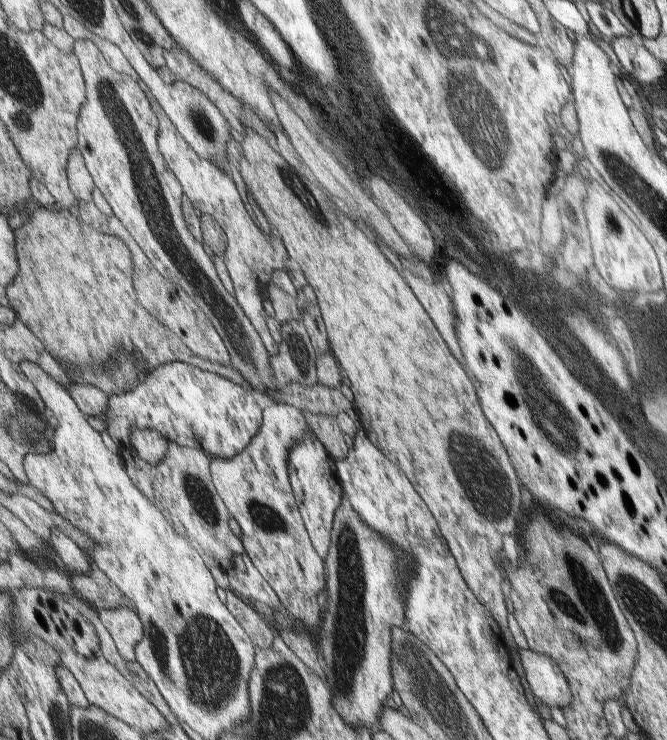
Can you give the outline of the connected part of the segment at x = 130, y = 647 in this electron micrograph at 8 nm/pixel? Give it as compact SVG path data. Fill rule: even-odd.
M133 608L99 610L104 624L110 629L122 656L128 662L138 662L138 644L146 636L140 613Z

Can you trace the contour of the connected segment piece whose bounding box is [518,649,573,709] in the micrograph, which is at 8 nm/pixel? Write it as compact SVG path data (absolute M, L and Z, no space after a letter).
M530 649L518 651L524 666L526 678L534 697L546 706L568 706L573 700L568 696L568 682L562 674L561 667L552 657L536 654Z

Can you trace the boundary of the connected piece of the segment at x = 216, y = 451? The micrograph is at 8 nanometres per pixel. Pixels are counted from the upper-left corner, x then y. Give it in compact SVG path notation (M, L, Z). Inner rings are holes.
M180 361L169 362L154 369L134 392L111 395L110 410L104 415L112 436L120 440L120 446L132 444L132 427L136 427L140 430L158 430L170 442L180 444L184 448L196 448L209 457L216 458L236 458L238 454L244 453L253 438L261 432L264 422L263 410L248 388L220 374Z

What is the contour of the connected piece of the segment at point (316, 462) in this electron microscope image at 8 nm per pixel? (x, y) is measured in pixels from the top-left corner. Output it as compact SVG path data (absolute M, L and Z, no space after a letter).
M312 436L302 438L302 444L293 450L290 459L291 481L297 494L301 514L314 546L321 553L321 557L326 558L330 552L334 515L340 506L341 498L344 496L344 490L337 478L336 460L328 454L320 440L312 438Z

